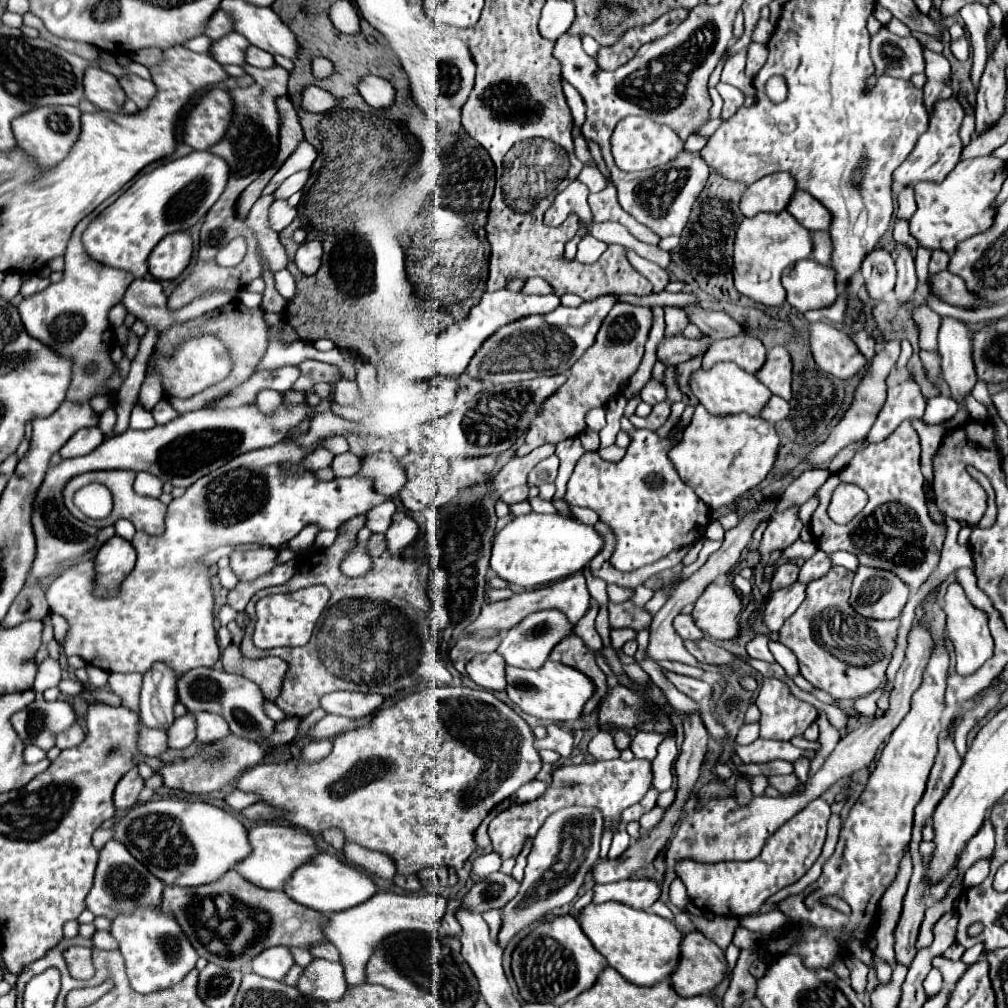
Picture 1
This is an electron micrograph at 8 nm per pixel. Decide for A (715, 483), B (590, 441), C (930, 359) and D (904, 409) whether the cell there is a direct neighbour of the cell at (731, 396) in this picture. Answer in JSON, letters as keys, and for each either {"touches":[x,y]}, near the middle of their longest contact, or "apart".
{"A":{"touches":[727,413]},"B":"apart","C":"apart","D":"apart"}

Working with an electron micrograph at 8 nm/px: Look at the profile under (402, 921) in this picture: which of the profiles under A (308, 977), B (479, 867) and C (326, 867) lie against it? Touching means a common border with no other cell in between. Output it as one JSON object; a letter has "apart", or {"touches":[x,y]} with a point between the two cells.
{"A":{"touches":[344,973]},"B":"apart","C":{"touches":[352,906]}}

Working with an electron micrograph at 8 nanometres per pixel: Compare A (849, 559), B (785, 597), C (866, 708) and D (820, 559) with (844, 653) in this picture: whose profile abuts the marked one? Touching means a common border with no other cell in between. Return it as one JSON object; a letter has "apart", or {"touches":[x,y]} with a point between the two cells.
{"A":{"touches":[845,567]},"B":{"touches":[796,609]},"C":{"touches":[869,693]},"D":{"touches":[821,576]}}

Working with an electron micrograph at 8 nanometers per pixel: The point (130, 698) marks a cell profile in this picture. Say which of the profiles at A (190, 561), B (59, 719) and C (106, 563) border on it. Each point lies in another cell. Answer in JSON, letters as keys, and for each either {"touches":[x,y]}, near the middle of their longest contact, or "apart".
{"A":{"touches":[127,673]},"B":"apart","C":"apart"}

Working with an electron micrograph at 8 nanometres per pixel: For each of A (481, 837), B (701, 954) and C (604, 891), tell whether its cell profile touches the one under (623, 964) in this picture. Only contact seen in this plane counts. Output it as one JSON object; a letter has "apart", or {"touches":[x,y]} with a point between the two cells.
{"A":"apart","B":{"touches":[677,957]},"C":{"touches":[621,903]}}

